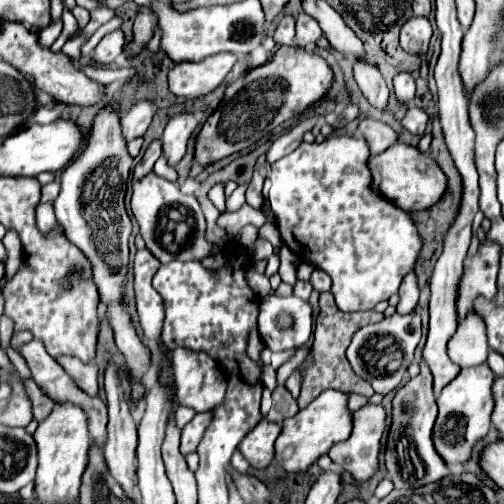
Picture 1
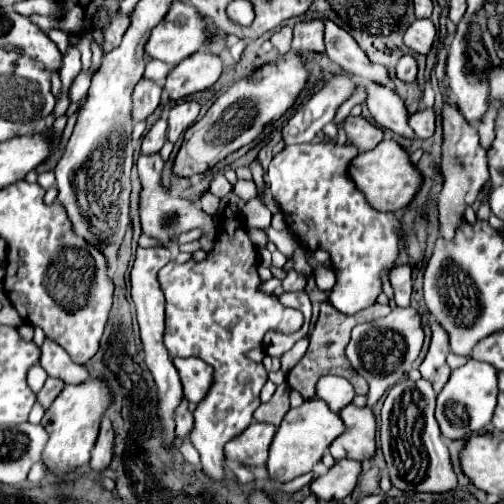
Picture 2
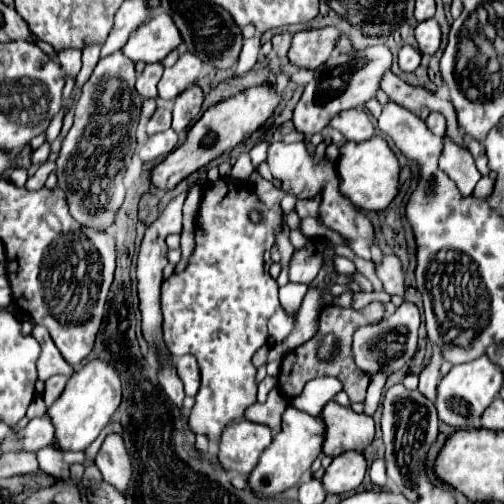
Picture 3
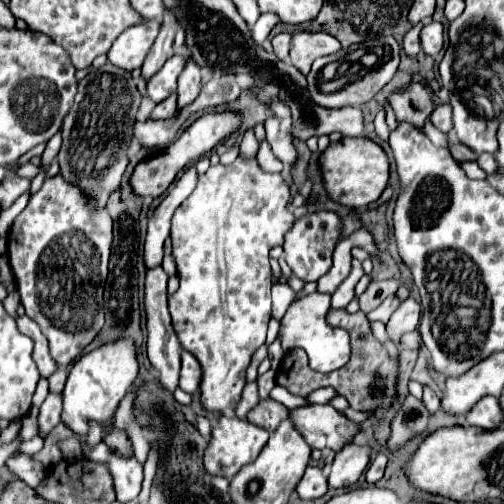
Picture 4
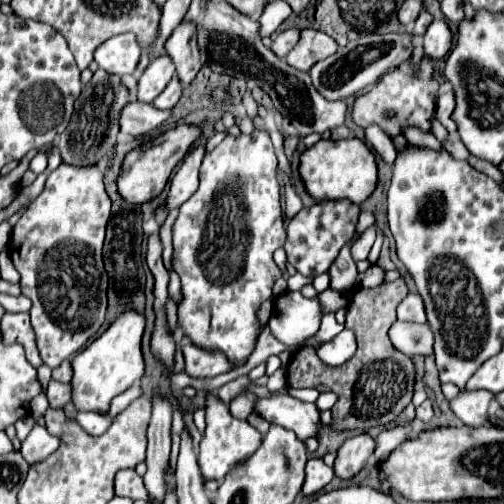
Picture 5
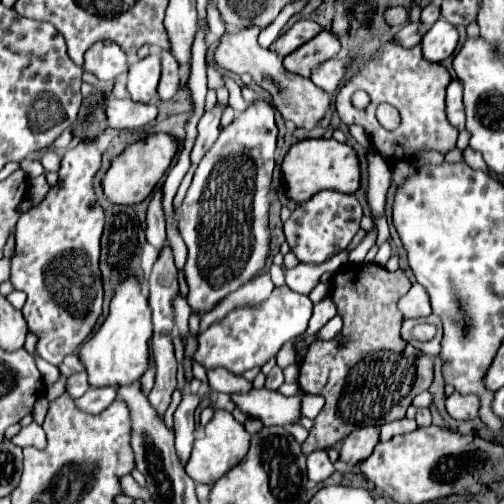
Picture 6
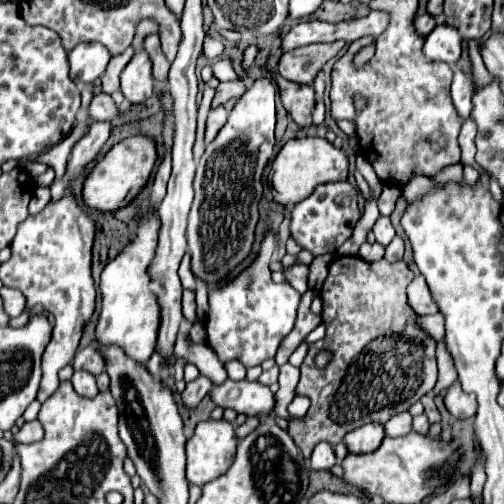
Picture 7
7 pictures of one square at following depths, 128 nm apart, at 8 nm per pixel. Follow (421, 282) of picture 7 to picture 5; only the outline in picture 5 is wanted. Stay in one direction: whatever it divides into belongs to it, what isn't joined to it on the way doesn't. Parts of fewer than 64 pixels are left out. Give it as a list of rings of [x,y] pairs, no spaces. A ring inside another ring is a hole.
[[[410,292],[400,302],[400,306],[398,306],[398,320],[410,320],[410,322],[418,322],[418,324],[426,322],[424,302],[422,302],[422,296],[418,292]]]

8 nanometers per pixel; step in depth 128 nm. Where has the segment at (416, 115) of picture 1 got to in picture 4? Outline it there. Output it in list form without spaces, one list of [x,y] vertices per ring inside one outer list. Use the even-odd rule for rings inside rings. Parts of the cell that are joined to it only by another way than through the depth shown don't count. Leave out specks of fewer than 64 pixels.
[[[446,102],[446,104],[440,104],[434,114],[432,114],[432,124],[442,130],[442,132],[450,132],[452,128],[452,106]]]

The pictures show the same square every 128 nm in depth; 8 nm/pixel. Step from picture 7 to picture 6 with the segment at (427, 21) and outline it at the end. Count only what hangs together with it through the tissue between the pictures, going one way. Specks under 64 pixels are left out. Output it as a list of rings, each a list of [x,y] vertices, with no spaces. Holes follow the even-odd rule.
[[[410,22],[410,24],[406,24],[406,26],[394,36],[394,40],[396,40],[400,46],[404,46],[404,48],[412,48],[412,46],[420,44],[422,36],[426,34],[426,30],[428,30],[428,26],[424,26],[422,22]]]

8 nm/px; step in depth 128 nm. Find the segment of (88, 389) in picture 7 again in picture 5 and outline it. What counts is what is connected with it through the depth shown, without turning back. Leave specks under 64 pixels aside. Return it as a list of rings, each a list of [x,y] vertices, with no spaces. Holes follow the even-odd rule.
[[[50,380],[48,388],[46,388],[46,396],[48,396],[52,408],[64,408],[64,404],[68,404],[72,400],[72,384]]]

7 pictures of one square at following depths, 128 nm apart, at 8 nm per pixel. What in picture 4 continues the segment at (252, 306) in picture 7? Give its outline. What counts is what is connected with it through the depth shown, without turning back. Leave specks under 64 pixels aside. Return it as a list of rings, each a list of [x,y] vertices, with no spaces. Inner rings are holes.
[[[314,292],[294,300],[284,318],[280,320],[280,342],[284,352],[294,348],[304,348],[312,358],[312,368],[318,372],[332,372],[342,368],[350,360],[350,334],[342,328],[334,328],[326,322],[330,310],[330,294]],[[182,350],[182,370],[180,370],[180,388],[184,392],[198,392],[198,386],[200,386],[200,380],[202,380],[202,366],[200,362],[188,352],[188,350]]]

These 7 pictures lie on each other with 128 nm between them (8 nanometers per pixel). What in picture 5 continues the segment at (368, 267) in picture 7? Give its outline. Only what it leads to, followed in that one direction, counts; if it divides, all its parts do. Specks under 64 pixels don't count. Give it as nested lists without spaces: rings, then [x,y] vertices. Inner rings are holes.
[[[402,278],[382,282],[376,288],[354,288],[346,310],[346,328],[356,334],[358,350],[348,362],[328,366],[321,362],[312,346],[304,346],[292,354],[286,370],[288,386],[338,394],[338,402],[332,406],[332,430],[368,430],[386,426],[412,402],[416,380],[414,362],[410,356],[396,350],[388,336],[390,326],[396,322],[396,306],[406,294],[408,286]]]

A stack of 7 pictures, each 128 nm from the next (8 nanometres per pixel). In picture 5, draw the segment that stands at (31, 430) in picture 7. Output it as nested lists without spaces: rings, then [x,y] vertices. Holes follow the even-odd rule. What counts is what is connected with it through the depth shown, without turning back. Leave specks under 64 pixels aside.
[[[36,424],[32,428],[32,432],[26,436],[26,440],[22,442],[20,452],[22,452],[22,456],[26,458],[28,464],[34,464],[34,462],[48,458],[58,446],[60,446],[60,440],[50,436],[44,426]]]

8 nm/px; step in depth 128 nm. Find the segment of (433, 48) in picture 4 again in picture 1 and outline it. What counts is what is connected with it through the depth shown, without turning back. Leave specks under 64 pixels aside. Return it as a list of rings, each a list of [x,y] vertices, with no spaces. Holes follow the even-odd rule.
[[[410,18],[400,32],[400,46],[410,54],[426,54],[432,38],[432,24],[428,18]]]

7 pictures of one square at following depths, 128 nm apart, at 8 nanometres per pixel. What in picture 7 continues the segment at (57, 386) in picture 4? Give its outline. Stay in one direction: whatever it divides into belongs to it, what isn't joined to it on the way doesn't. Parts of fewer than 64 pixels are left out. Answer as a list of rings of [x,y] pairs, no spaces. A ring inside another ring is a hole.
[[[86,346],[76,352],[74,370],[88,370],[90,374],[98,376],[104,372],[104,358],[92,346]]]

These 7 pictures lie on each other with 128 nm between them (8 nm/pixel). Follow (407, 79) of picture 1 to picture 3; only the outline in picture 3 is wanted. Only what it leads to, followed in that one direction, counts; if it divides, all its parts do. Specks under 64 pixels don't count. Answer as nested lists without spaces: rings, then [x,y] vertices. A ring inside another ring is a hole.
[[[404,46],[398,54],[398,64],[404,72],[414,72],[420,66],[420,58],[422,54],[414,46]]]

